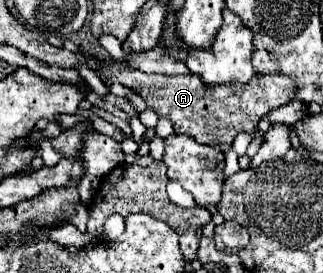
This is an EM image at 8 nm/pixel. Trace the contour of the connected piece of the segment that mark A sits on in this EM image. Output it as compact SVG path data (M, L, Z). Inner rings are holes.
M98 60L96 74L106 78L108 82L120 82L136 90L148 102L148 108L156 110L158 116L166 116L172 120L176 134L188 134L196 142L214 146L222 152L226 152L232 146L238 132L250 132L266 112L292 100L292 80L284 78L282 74L254 76L252 82L248 82L248 86L218 86L212 90L206 90L200 78L196 78L194 74L146 74L122 62L106 64L104 60Z

